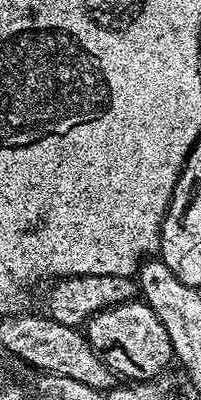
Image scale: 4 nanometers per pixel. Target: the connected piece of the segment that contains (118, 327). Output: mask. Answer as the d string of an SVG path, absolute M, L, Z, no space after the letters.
M139 298L99 312L87 321L85 335L105 366L109 366L116 377L131 382L162 377L166 373L163 371L173 364L175 351L169 342L165 326L161 326L161 318L157 318L149 305Z

